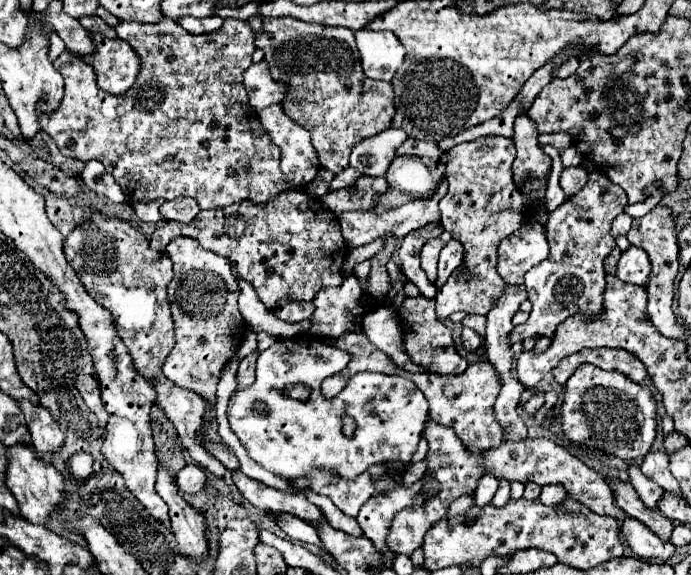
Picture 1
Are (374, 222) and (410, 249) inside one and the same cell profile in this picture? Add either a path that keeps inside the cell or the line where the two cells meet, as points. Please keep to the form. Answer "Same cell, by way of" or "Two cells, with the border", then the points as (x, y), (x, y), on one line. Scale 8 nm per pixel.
Two cells, with the border (399, 242), (405, 236), (408, 236), (408, 233), (420, 229), (420, 227), (425, 227), (428, 223), (440, 220)

